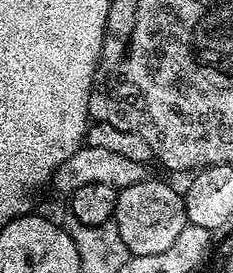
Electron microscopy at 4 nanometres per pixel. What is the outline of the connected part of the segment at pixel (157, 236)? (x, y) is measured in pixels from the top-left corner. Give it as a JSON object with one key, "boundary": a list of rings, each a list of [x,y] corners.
{"boundary":[[[143,178],[135,185],[127,185],[118,190],[112,222],[117,225],[119,236],[123,237],[123,242],[129,250],[130,256],[163,253],[163,249],[168,249],[174,243],[175,237],[179,237],[179,233],[183,233],[187,222],[182,192],[176,191],[171,184],[164,183],[161,179]]]}

